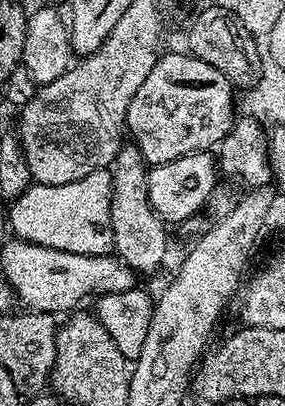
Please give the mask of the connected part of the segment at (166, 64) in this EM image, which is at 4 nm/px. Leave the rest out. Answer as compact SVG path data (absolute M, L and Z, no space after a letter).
M163 52L152 67L152 71L148 71L144 83L140 83L136 95L132 95L132 103L128 103L125 132L134 148L140 151L147 166L153 167L172 163L172 159L180 159L184 155L213 150L224 139L224 135L228 135L235 120L236 89L230 84L230 80L220 75L216 67L208 67L204 59L189 52Z

